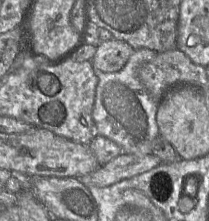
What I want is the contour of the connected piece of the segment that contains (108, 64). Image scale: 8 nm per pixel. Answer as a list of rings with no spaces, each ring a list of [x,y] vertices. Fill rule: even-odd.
[[[113,38],[100,42],[91,63],[97,70],[117,72],[125,66],[133,52],[128,43]]]

